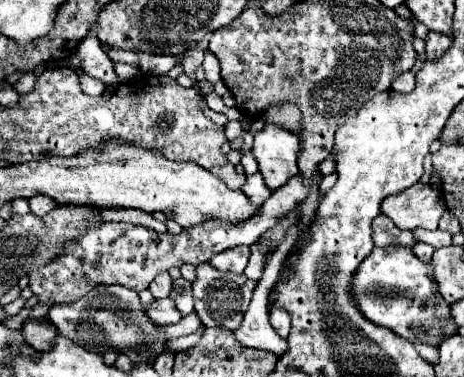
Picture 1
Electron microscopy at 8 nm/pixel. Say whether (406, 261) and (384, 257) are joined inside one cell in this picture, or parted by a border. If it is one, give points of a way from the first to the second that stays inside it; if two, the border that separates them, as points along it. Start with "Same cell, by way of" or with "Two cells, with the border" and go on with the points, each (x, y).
Same cell, by way of (395, 262)

